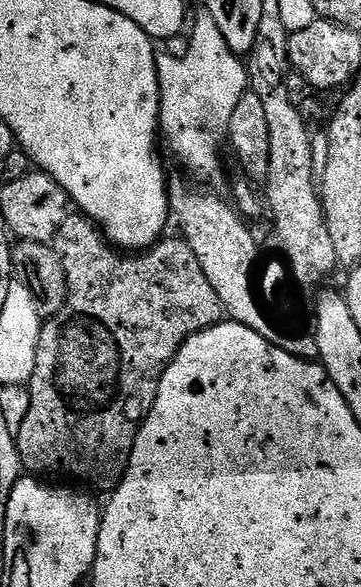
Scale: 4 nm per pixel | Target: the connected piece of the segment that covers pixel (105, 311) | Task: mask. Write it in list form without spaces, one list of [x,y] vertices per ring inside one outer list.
[[[81,212],[67,214],[64,224],[60,224],[60,232],[54,237],[53,245],[62,258],[64,272],[67,276],[67,288],[69,294],[67,302],[50,318],[45,319],[40,332],[40,344],[36,352],[36,368],[32,372],[28,383],[28,391],[31,396],[31,407],[24,418],[24,422],[17,434],[18,452],[22,457],[22,465],[31,475],[50,476],[46,474],[62,474],[70,470],[74,478],[87,482],[90,486],[99,486],[100,489],[109,491],[121,482],[132,456],[132,448],[136,444],[138,429],[148,416],[152,404],[156,404],[156,392],[160,388],[160,380],[164,372],[172,364],[172,360],[178,355],[178,350],[193,335],[201,330],[207,330],[210,326],[216,326],[223,321],[224,311],[222,301],[208,282],[208,276],[204,274],[204,268],[200,266],[200,260],[196,258],[196,252],[186,243],[181,236],[163,237],[154,243],[145,252],[123,252],[115,248],[102,233],[94,219]]]

